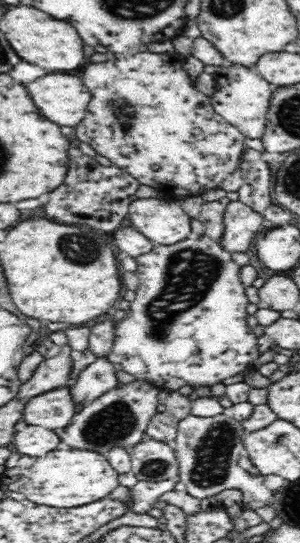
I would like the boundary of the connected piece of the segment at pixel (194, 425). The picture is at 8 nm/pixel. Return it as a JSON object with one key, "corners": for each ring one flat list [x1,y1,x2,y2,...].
{"corners":[[221,413,217,416,203,418,201,416,186,416,179,421,178,431,173,441,172,447,179,465,179,485,193,498,200,501,203,499,216,497,219,492,224,490,241,491,242,503,246,509,257,510,263,506,272,504,274,493,264,485,264,476,261,474,251,474,248,470,241,468,237,464,237,460,241,455,246,455,243,440,243,427,241,421,233,418,230,413]]}

